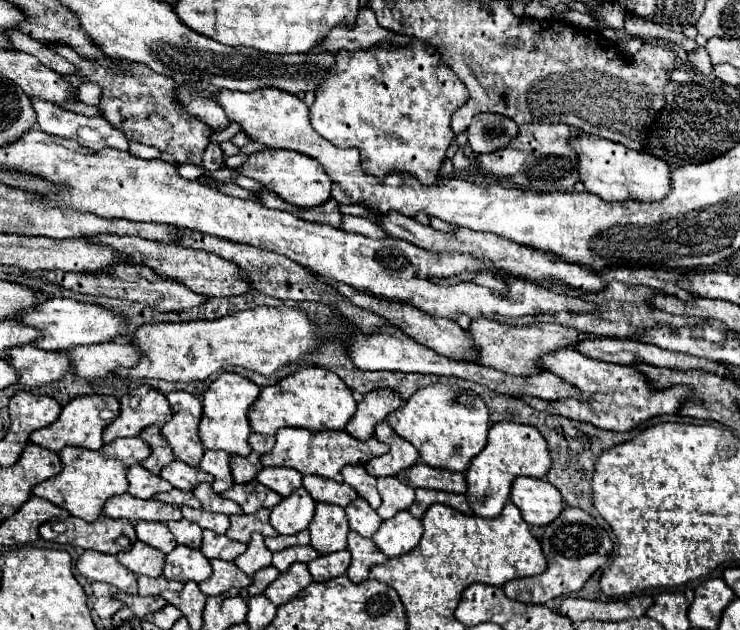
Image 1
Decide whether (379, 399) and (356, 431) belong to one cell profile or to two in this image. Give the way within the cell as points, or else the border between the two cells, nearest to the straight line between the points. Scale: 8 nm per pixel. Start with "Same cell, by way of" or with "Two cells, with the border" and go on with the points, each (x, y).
Same cell, by way of (374, 406)

